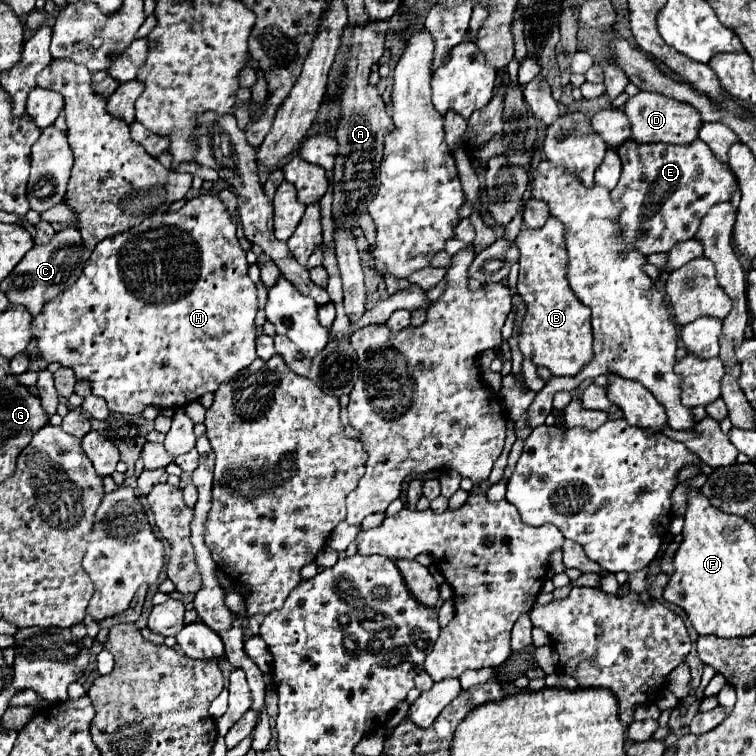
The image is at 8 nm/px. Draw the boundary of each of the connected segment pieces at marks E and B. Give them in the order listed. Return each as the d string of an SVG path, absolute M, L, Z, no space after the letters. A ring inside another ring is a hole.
M701 138L685 146L635 144L635 140L627 140L627 144L617 148L617 154L623 172L619 184L611 190L611 198L621 204L619 224L623 242L633 244L643 254L669 252L675 244L691 240L709 208L719 202L729 202L737 190L731 168Z
M549 216L543 228L519 230L515 246L521 254L517 290L527 304L527 314L519 330L519 348L525 358L531 358L537 366L549 368L553 376L575 376L593 358L593 336L589 308L575 298L565 276L567 252L563 224L555 216Z

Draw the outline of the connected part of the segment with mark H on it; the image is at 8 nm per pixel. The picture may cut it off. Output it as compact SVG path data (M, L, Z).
M199 194L179 210L179 212L167 212L149 216L139 226L115 234L95 246L91 252L91 258L85 264L83 274L77 278L77 282L67 288L57 298L49 300L45 304L45 310L33 318L33 336L37 338L39 354L47 362L61 362L61 366L69 366L75 370L77 380L89 380L93 386L93 394L107 400L109 410L117 414L141 414L145 406L157 406L157 408L179 408L189 402L195 402L207 392L217 392L217 388L225 382L229 382L241 368L247 368L255 358L255 314L257 314L257 290L251 278L247 276L247 258L245 250L241 248L237 234L237 226L231 220L229 210L225 204L211 194Z

